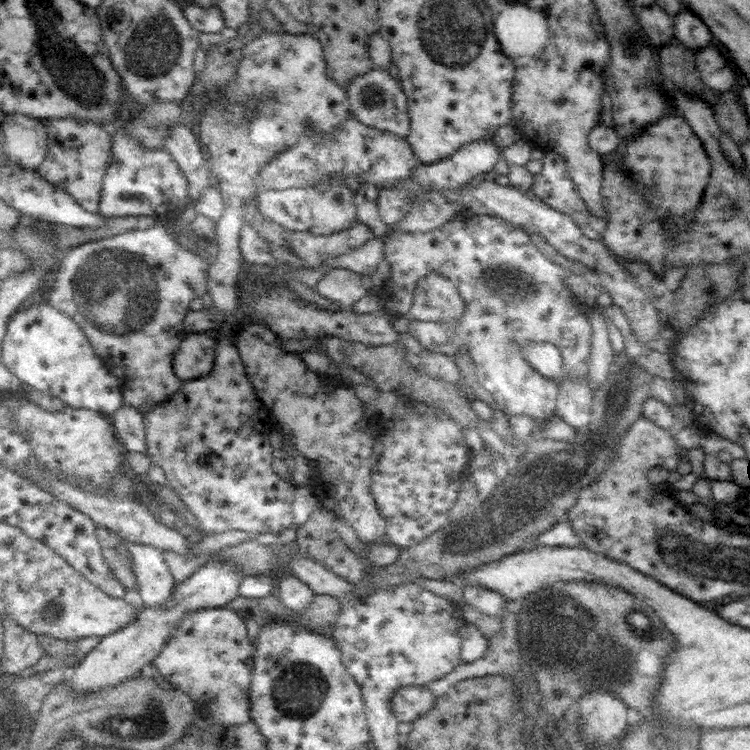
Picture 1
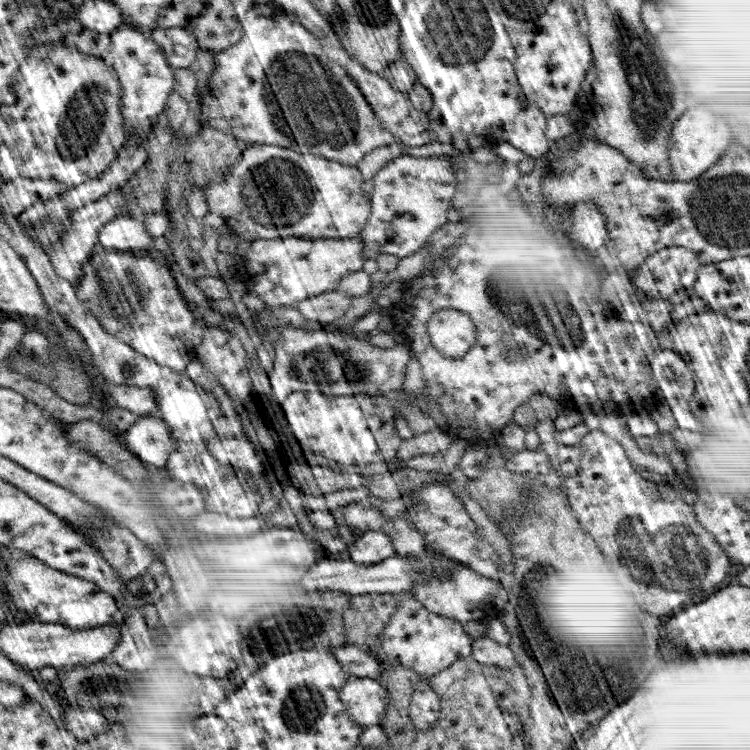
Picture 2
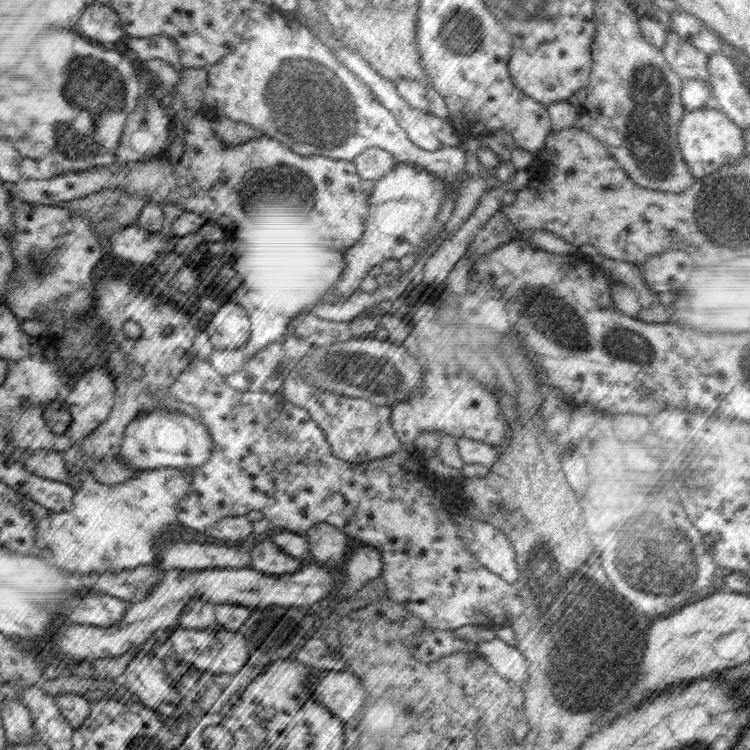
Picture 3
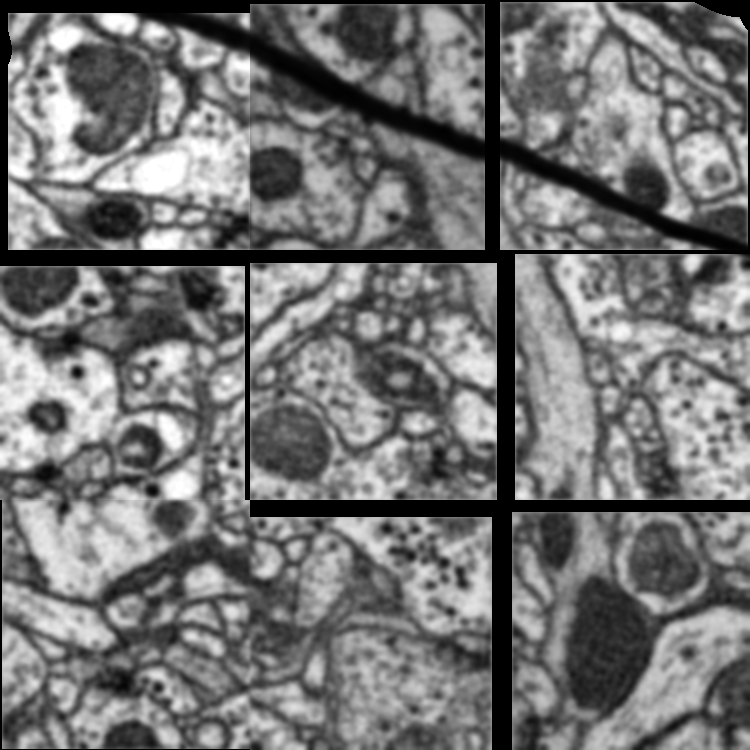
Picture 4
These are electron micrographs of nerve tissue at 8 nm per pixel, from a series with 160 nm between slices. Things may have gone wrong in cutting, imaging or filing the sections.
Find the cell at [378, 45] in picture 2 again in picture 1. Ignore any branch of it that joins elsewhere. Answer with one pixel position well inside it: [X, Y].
[344, 13]

